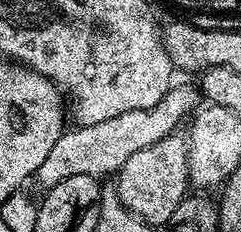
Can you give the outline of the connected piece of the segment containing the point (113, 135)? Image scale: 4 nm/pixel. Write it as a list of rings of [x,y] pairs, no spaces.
[[[171,85],[164,100],[160,100],[152,108],[124,112],[124,116],[112,116],[112,120],[103,120],[100,124],[75,125],[74,130],[63,129],[60,140],[52,144],[44,164],[40,164],[36,182],[39,182],[42,188],[49,188],[60,184],[60,180],[77,174],[99,180],[105,179],[105,174],[117,175],[118,169],[124,164],[124,160],[128,160],[128,156],[133,156],[135,152],[140,152],[140,148],[148,148],[175,133],[179,129],[178,125],[182,121],[185,123],[199,109],[199,87],[178,85]]]

